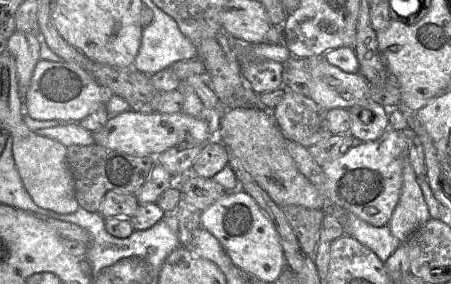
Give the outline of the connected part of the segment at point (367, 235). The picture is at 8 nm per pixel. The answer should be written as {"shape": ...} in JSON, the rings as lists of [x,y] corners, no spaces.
{"shape":[[[332,202],[328,206],[323,205],[322,210],[325,214],[334,216],[340,222],[343,226],[344,235],[355,238],[371,249],[384,263],[402,243],[392,234],[388,225],[372,226],[352,212],[346,211]]]}

